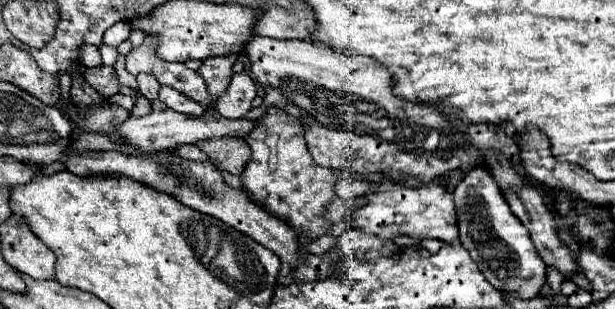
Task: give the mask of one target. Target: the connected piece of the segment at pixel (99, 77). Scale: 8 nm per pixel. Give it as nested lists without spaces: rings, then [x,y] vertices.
[[[101,65],[87,68],[84,74],[87,82],[105,99],[119,93],[120,82],[115,71],[107,66]]]

